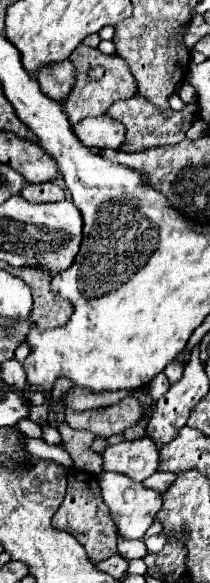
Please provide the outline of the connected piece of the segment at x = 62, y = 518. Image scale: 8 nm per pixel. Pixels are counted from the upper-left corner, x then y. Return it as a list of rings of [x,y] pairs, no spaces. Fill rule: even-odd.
[[[69,470],[67,474],[67,494],[63,504],[53,516],[53,528],[73,534],[85,548],[91,562],[101,562],[117,552],[117,526],[109,514],[107,504],[101,498],[97,476],[83,470]]]

